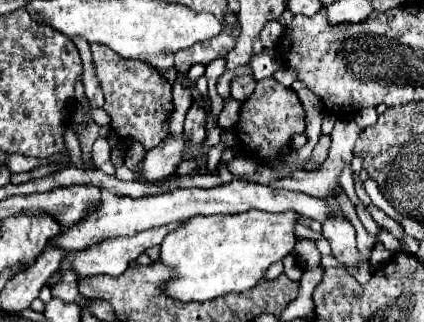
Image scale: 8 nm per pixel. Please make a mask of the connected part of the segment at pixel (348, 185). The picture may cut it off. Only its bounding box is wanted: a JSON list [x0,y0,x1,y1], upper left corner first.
[339,162,357,204]

